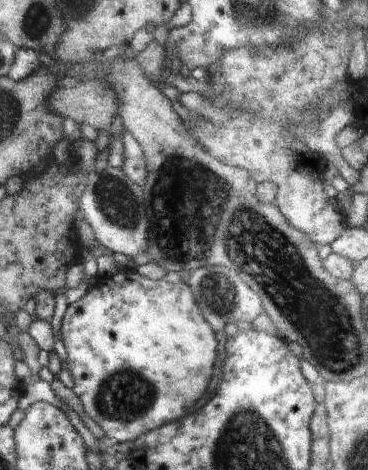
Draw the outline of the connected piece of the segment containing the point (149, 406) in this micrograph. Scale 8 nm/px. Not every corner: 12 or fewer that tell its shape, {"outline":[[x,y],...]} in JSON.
{"outline":[[132,268],[69,302],[72,391],[116,444],[220,357],[190,286]]}

